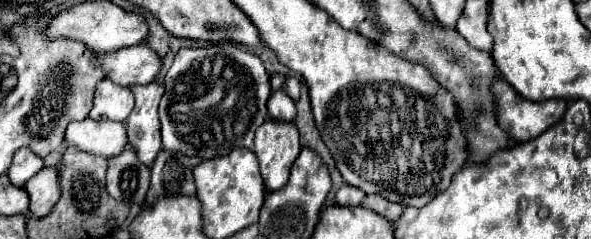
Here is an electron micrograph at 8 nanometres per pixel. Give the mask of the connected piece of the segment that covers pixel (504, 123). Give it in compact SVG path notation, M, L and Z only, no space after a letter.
M495 80L493 90L499 100L499 126L517 142L527 142L541 136L547 128L563 120L563 112L567 110L565 100L523 100L523 96L519 96L505 80Z

